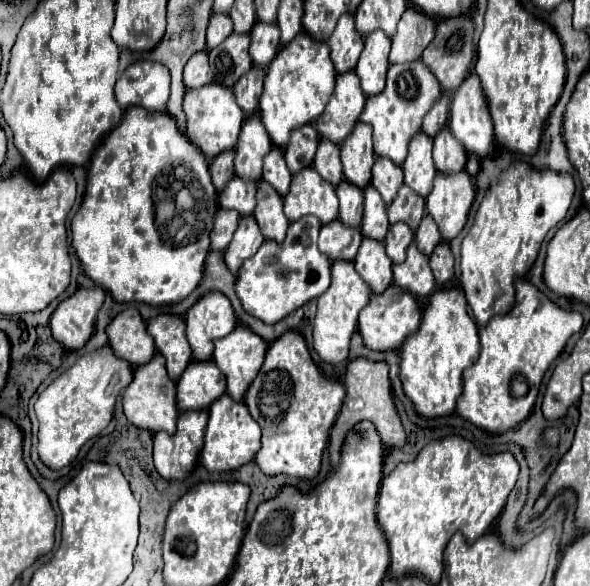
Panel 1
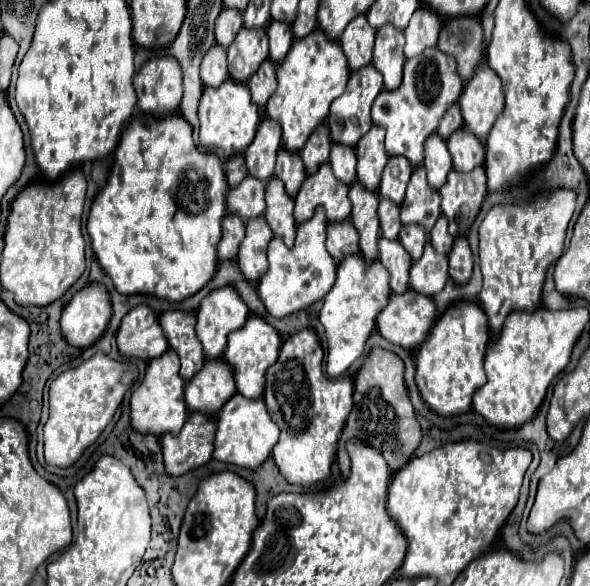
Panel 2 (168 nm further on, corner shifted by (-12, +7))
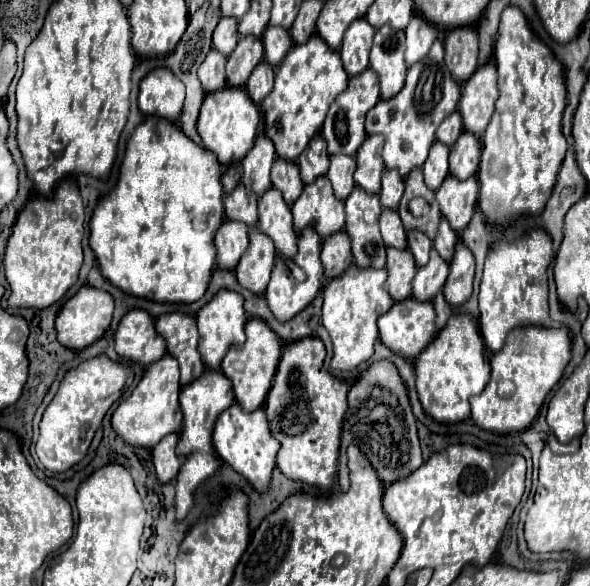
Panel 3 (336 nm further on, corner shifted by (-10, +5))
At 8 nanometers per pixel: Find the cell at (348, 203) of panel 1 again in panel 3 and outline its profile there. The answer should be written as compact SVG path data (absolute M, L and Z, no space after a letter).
M354 188L346 200L346 234L352 242L352 256L358 268L384 268L386 244L382 240L378 218L382 206L378 194Z

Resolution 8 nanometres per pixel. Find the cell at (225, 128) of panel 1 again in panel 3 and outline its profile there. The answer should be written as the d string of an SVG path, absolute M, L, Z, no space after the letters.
M226 86L218 92L206 94L206 100L202 104L202 112L198 118L198 134L202 138L202 146L210 150L220 164L230 166L240 162L254 146L258 122L260 122L260 112L256 104L250 100L250 96L246 96L242 88Z

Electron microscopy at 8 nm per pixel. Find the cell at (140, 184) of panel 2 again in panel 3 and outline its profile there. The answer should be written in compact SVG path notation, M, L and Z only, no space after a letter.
M146 116L130 136L116 188L99 200L90 220L90 248L96 254L102 276L126 294L154 302L190 304L200 300L216 262L214 232L224 222L222 196L218 160L194 144L176 124Z

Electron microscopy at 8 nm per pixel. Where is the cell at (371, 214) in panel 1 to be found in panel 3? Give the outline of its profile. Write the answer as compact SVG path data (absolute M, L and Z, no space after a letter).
M382 210L382 216L380 216L380 232L386 240L388 246L394 246L394 248L408 248L408 242L406 242L406 230L402 226L402 220L398 216L396 210Z

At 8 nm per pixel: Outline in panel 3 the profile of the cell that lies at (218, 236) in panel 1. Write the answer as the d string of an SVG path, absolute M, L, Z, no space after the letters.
M226 220L218 232L216 232L216 248L218 248L218 258L216 266L224 270L234 270L236 264L240 262L242 254L248 250L248 226L242 222L232 222Z

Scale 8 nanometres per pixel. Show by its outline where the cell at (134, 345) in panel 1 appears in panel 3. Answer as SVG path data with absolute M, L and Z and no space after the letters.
M130 310L122 320L114 336L116 352L122 358L138 364L152 364L166 354L166 342L154 328L154 318L146 310Z

